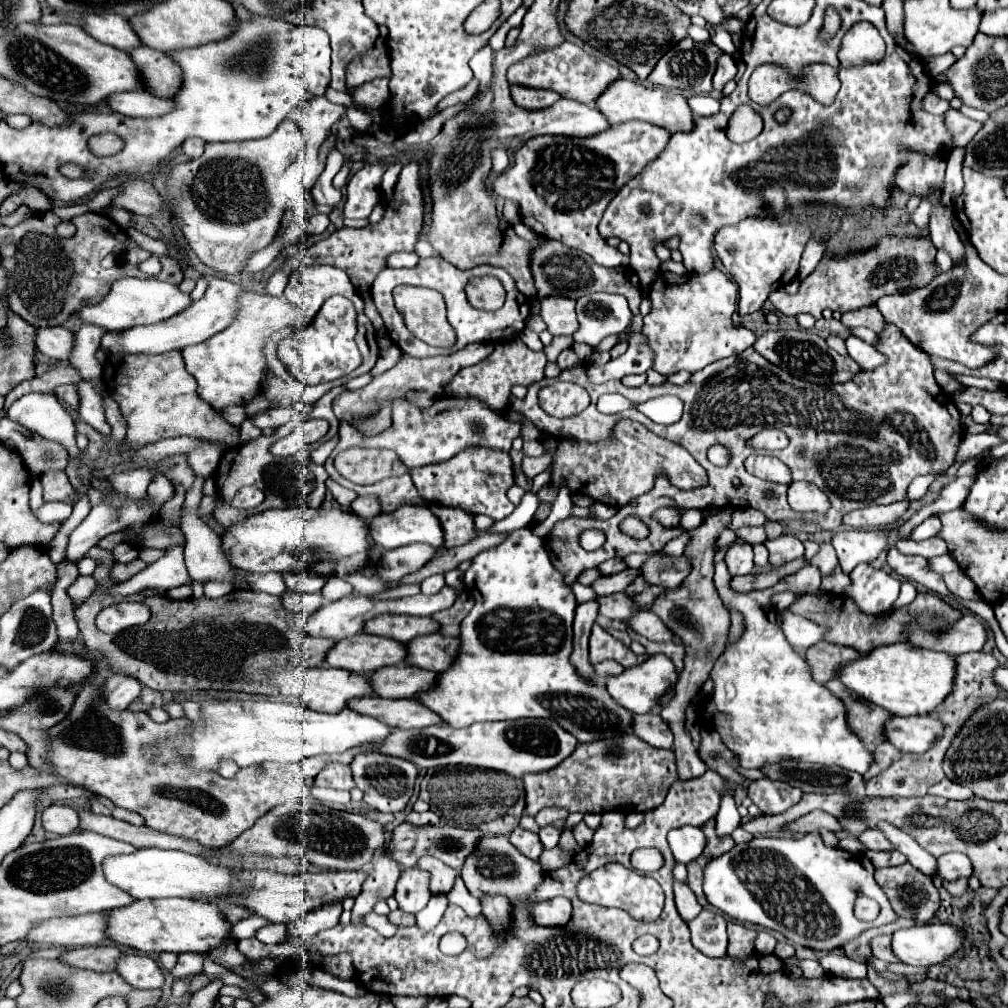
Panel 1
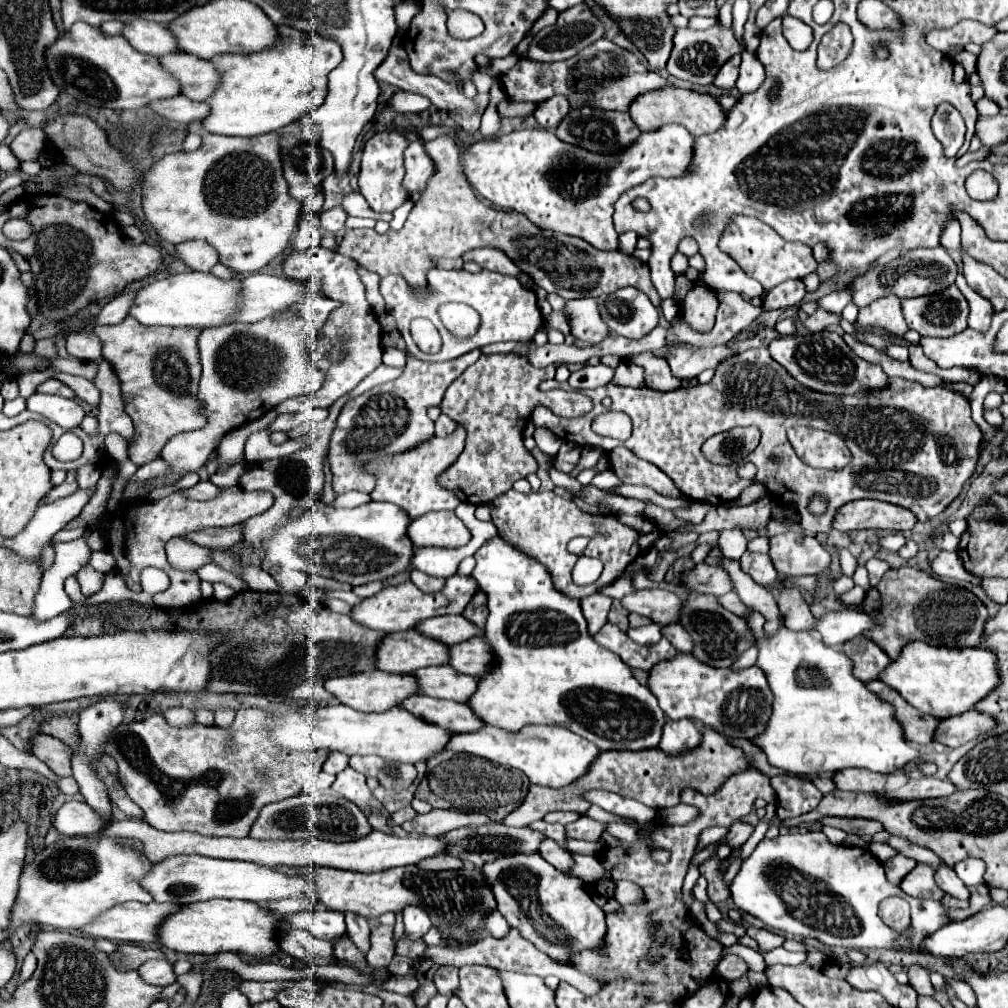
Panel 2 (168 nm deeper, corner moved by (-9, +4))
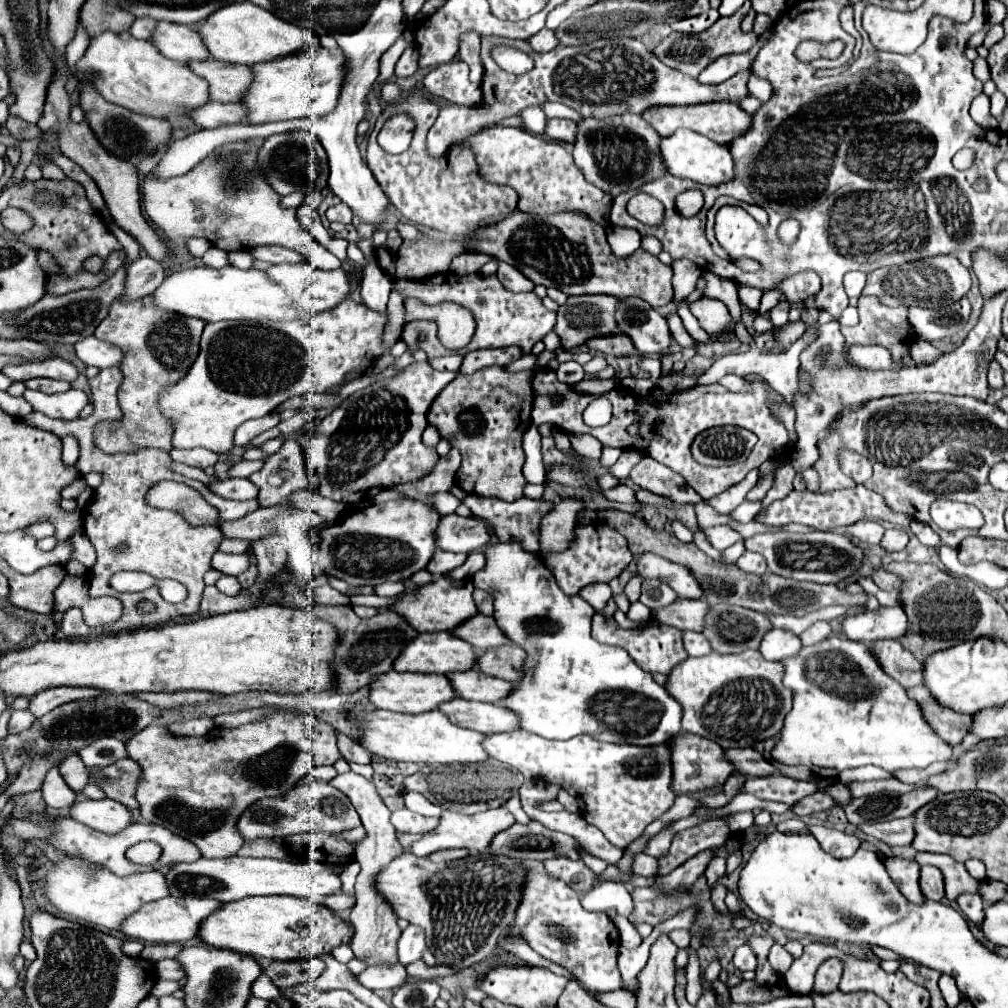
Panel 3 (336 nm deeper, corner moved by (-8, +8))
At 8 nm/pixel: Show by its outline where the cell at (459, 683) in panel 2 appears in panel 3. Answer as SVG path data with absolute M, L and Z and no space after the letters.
M477 668L467 670L467 672L453 672L447 676L449 676L453 688L457 690L457 694L465 700L499 704L501 698L509 696L509 690L513 690L511 682L487 676Z

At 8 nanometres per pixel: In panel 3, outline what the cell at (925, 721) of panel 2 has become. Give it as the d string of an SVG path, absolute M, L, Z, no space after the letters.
M915 686L907 690L913 700L917 700L925 712L925 720L933 726L933 730L951 746L959 746L963 738L971 732L971 720L963 714L941 706L925 686Z

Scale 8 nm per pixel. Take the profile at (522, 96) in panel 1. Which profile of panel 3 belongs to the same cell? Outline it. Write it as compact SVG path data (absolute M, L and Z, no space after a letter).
M553 118L553 120L549 120L549 124L547 124L545 136L547 136L547 140L551 140L551 142L575 144L575 140L577 140L577 124L575 124L573 120Z

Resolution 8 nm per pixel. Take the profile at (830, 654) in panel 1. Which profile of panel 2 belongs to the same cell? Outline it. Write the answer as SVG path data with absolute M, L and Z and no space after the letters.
M858 636L846 642L842 650L852 660L854 676L862 682L876 680L876 676L890 664L890 658L886 656L886 652L864 636Z

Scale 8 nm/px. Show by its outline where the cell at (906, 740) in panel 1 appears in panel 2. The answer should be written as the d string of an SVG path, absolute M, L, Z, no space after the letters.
M970 710L966 714L958 714L950 718L940 718L938 734L934 734L934 742L940 742L948 748L958 748L968 740L972 740L974 736L990 730L992 726L994 726L992 718L978 710Z

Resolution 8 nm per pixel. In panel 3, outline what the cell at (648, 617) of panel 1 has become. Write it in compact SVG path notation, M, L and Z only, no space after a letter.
M683 632L683 642L685 642L685 650L689 656L705 656L713 652L709 646L709 640L703 634Z

